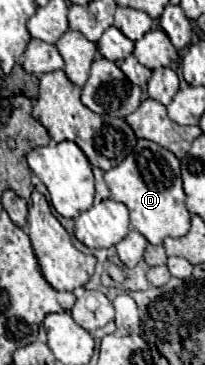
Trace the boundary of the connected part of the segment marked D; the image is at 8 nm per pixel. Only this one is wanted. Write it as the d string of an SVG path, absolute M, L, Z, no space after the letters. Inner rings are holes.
M137 140L133 152L115 168L105 172L105 182L115 202L123 202L131 214L131 226L139 230L151 244L161 244L167 236L177 238L189 232L189 212L179 172L179 160L167 148Z

